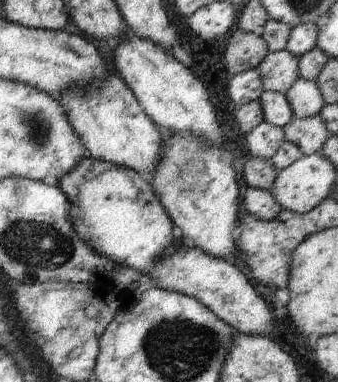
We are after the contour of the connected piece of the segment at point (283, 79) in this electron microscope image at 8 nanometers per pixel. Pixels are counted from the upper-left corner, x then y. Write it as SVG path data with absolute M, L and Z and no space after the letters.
M287 49L268 53L257 67L264 91L285 93L300 77L298 59Z

